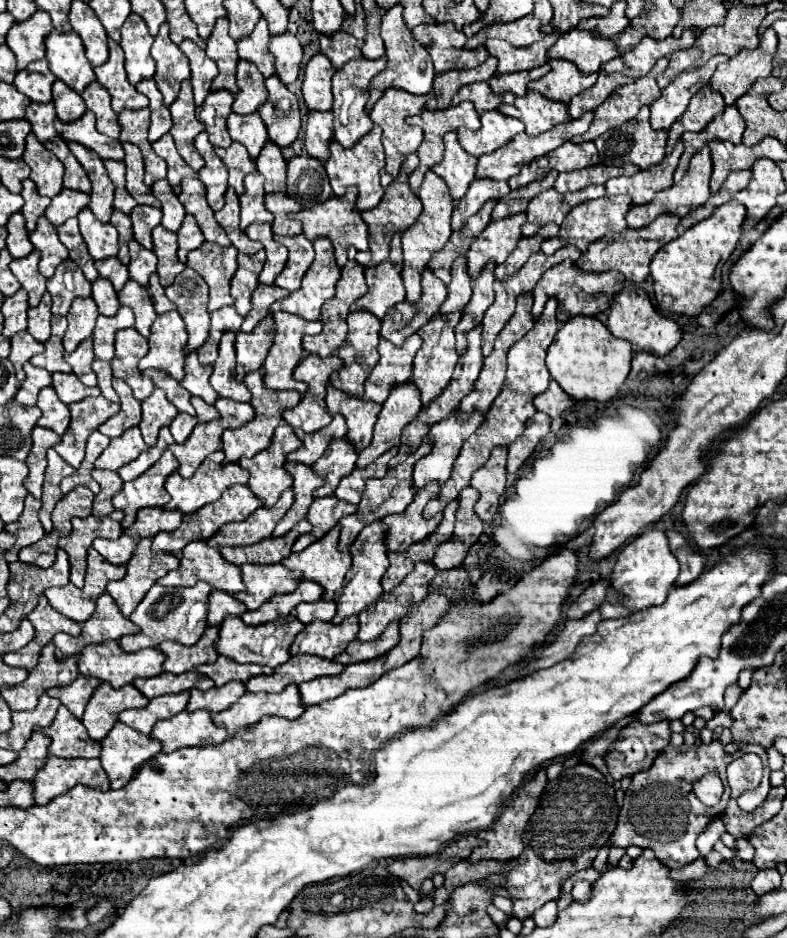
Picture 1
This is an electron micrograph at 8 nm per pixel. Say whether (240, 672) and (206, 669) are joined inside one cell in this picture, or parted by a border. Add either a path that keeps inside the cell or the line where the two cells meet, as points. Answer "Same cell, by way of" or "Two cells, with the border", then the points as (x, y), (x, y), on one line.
Same cell, by way of (235, 676)

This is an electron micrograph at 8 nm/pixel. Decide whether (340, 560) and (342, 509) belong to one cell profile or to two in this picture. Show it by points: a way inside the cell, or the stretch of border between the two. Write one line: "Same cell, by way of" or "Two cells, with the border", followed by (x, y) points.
Two cells, with the border (292, 553), (303, 552), (305, 548), (317, 543), (317, 540), (323, 538), (329, 530), (338, 525)

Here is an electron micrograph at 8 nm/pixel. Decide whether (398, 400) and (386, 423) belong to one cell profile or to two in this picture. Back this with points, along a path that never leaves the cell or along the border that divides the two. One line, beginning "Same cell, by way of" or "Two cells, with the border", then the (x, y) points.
Same cell, by way of (401, 406)

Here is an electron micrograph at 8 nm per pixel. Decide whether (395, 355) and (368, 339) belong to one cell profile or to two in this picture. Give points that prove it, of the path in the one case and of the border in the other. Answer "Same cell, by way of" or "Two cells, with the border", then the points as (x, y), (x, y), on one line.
Two cells, with the border (362, 399), (365, 393), (365, 382), (380, 358), (378, 351), (380, 339)

